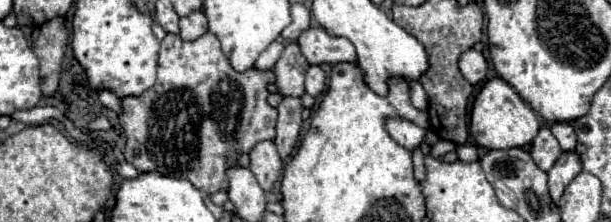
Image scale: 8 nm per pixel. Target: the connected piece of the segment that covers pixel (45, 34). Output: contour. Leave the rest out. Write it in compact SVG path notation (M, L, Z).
M63 19L47 21L33 31L33 53L39 59L41 69L41 91L45 97L53 97L59 87L61 59L67 45L67 29Z

